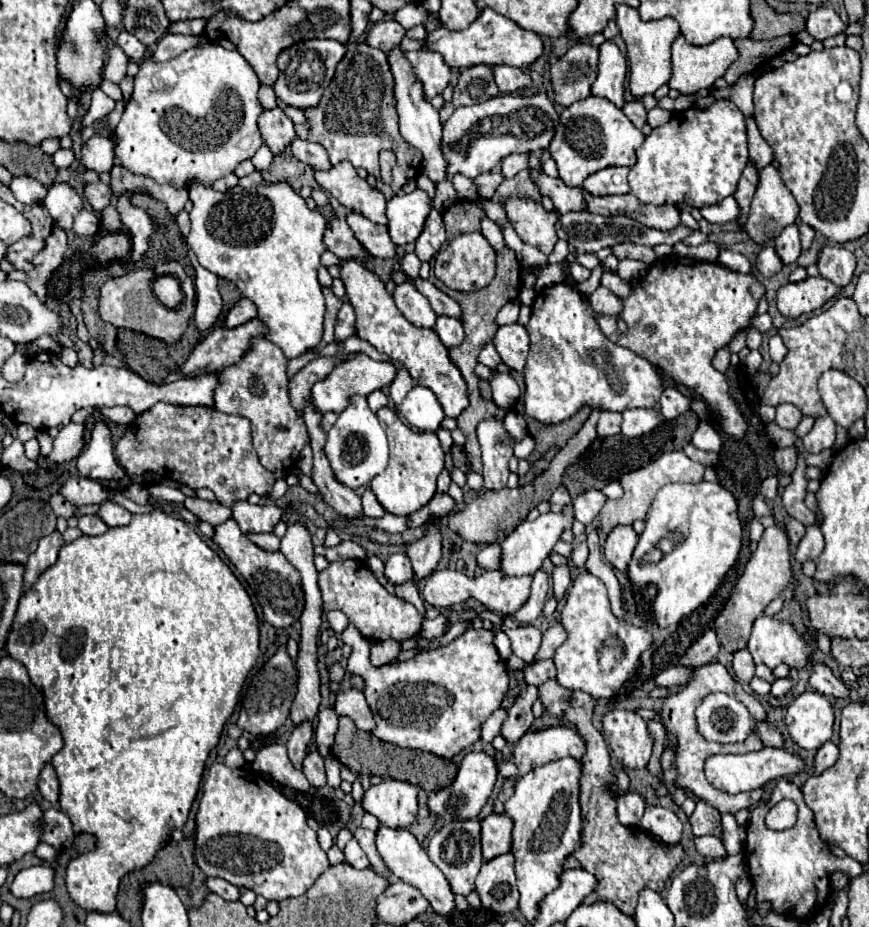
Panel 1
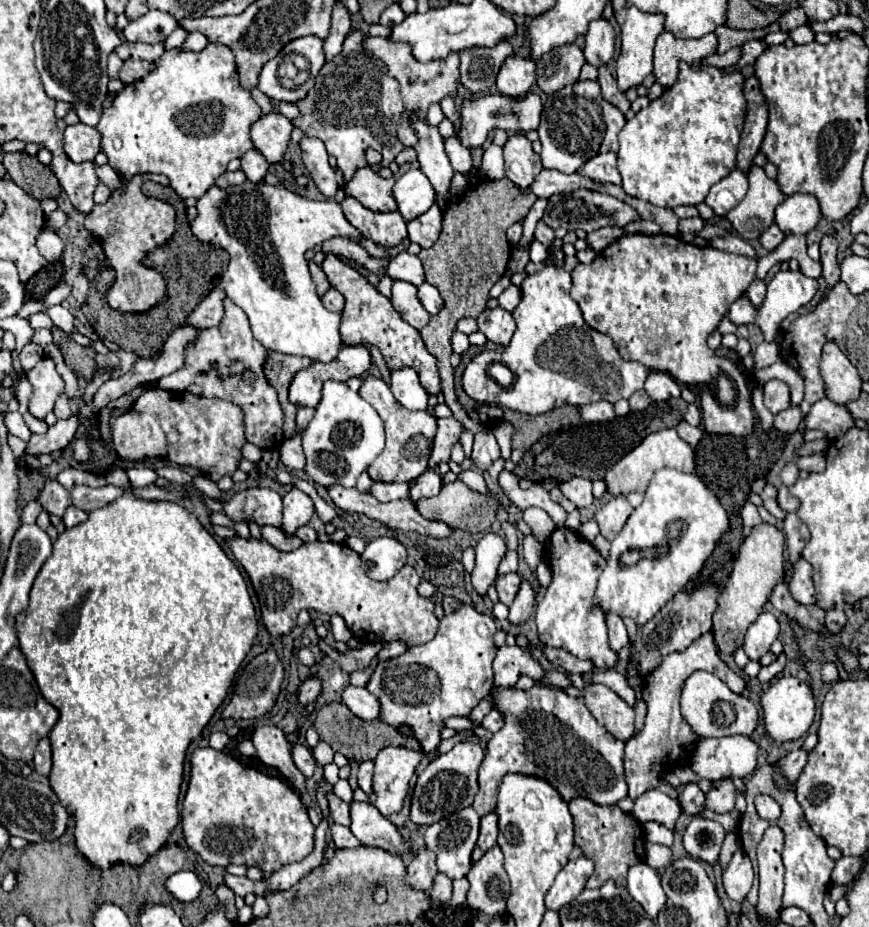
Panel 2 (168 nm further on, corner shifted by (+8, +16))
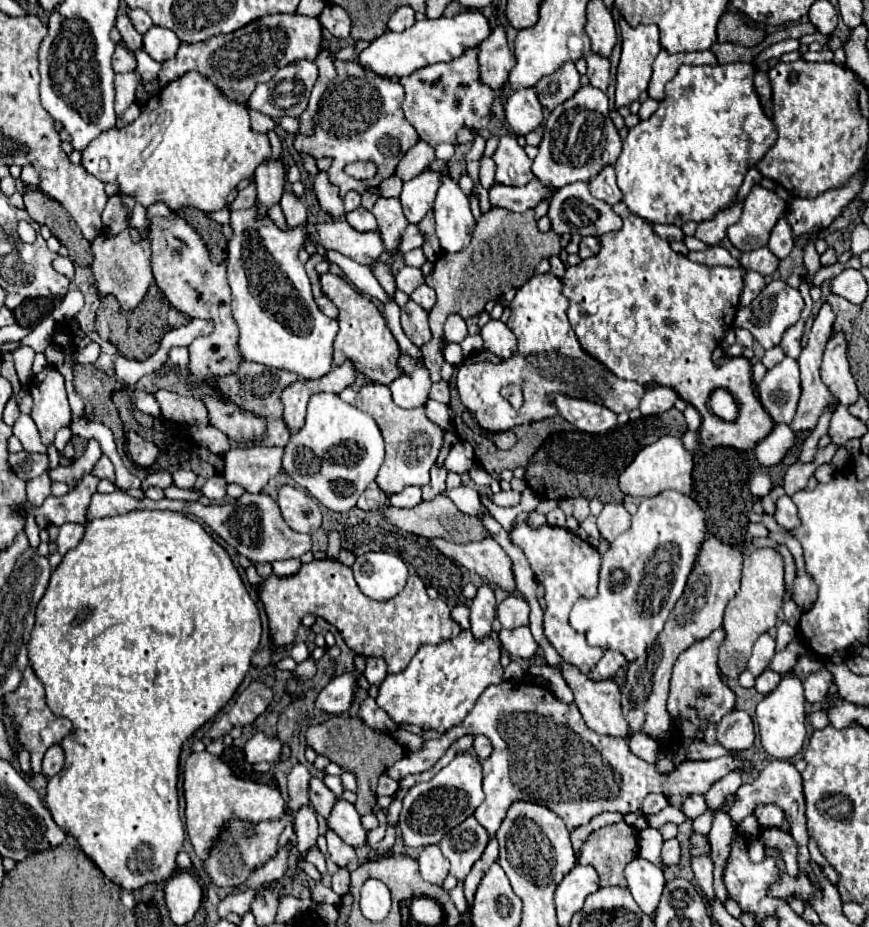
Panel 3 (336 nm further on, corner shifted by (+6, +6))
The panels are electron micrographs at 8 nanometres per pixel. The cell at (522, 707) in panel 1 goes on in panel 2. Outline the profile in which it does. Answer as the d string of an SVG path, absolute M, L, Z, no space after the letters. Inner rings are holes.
M490 710L488 716L482 720L482 728L490 730L490 732L498 732L502 726L504 726L504 718L496 710Z

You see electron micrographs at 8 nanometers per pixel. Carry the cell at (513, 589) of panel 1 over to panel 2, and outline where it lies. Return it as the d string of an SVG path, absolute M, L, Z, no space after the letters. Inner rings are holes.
M504 574L504 576L496 578L494 586L496 586L498 598L500 598L500 602L502 602L502 604L510 606L510 604L514 602L516 592L518 592L518 588L520 588L520 582L522 582L522 580L520 580L520 576L518 576L518 574Z

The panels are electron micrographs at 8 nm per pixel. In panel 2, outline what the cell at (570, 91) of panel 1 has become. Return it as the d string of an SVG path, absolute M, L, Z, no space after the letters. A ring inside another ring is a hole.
M566 44L546 52L536 62L536 80L542 92L554 94L556 90L574 84L584 66L584 54L576 44Z

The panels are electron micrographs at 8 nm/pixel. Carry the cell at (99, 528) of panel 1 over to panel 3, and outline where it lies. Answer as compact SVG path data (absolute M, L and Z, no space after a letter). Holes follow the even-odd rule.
M62 524L60 534L58 534L58 552L66 554L72 550L84 536L84 526L82 524Z

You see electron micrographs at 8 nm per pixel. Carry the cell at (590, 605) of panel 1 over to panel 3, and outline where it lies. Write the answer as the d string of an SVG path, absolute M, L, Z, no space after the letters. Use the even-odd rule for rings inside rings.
M526 522L520 526L514 526L510 532L510 538L514 544L518 544L540 584L546 588L546 612L544 612L544 636L548 642L556 648L556 652L572 666L582 670L582 674L588 674L598 660L604 656L606 650L600 646L590 646L586 642L584 634L578 634L570 626L570 610L572 606L582 598L594 598L598 594L598 574L600 574L600 554L594 546L590 546L580 536L568 532L566 528L550 528L542 526L532 530Z

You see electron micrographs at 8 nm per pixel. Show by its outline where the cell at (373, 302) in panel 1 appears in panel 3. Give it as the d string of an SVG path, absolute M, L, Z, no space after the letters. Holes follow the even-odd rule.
M326 272L320 276L320 284L322 284L322 292L340 310L340 316L338 316L340 332L334 340L334 364L352 360L356 370L362 372L372 382L392 384L392 380L396 380L402 374L402 370L398 366L398 358L402 352L382 316L382 312L370 302L370 298L366 298L362 292L358 292L354 286L350 286L342 276Z

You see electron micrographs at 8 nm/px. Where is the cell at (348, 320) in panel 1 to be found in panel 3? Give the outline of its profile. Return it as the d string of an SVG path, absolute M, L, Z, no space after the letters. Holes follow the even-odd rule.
M320 296L320 298L316 298L316 304L318 304L318 308L320 308L326 316L330 316L330 318L338 318L338 308L334 306L334 302L330 302L330 298Z

